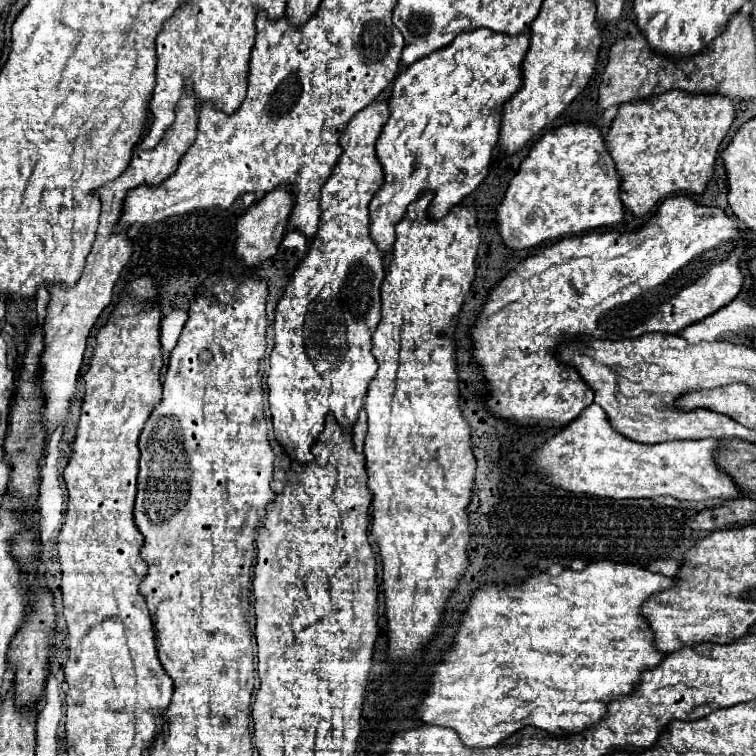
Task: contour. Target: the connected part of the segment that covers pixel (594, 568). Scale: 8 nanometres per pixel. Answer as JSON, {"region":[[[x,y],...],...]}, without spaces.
{"region":[[[597,561],[597,563],[589,563],[583,571],[565,569],[561,575],[555,575],[555,577],[547,575],[547,573],[539,573],[537,577],[531,577],[531,579],[519,583],[519,585],[513,585],[513,587],[497,587],[497,585],[479,587],[471,595],[469,607],[467,607],[467,611],[463,613],[463,617],[459,621],[459,629],[455,633],[455,639],[453,639],[451,647],[445,651],[445,655],[439,659],[439,665],[431,673],[431,681],[427,685],[427,691],[425,691],[425,699],[417,705],[419,719],[423,723],[429,723],[429,725],[439,725],[439,727],[447,727],[447,729],[457,731],[461,743],[465,743],[465,747],[473,747],[473,749],[475,747],[477,749],[493,747],[493,745],[505,741],[515,731],[519,731],[527,725],[543,729],[551,735],[581,733],[583,729],[589,729],[589,727],[597,725],[603,719],[603,715],[607,711],[607,705],[615,697],[631,693],[631,689],[639,683],[639,675],[645,669],[655,667],[665,657],[663,653],[659,653],[653,647],[653,631],[649,629],[647,621],[641,617],[641,605],[649,595],[653,595],[653,591],[663,591],[663,589],[669,589],[673,585],[675,585],[673,577],[665,577],[665,575],[647,571],[639,565]]]}

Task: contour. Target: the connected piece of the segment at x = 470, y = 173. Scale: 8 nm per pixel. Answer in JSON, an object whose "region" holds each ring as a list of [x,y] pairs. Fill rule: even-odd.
{"region":[[[485,29],[459,33],[451,45],[409,65],[395,79],[393,95],[389,99],[391,115],[377,139],[377,157],[383,165],[385,183],[369,205],[371,237],[383,253],[391,253],[395,225],[403,219],[409,203],[413,203],[423,191],[435,193],[433,203],[429,205],[429,215],[439,219],[447,215],[453,205],[459,205],[469,193],[473,193],[487,177],[493,149],[499,139],[503,105],[521,89],[523,59],[529,51],[529,41],[529,31],[521,35],[501,35]]]}

